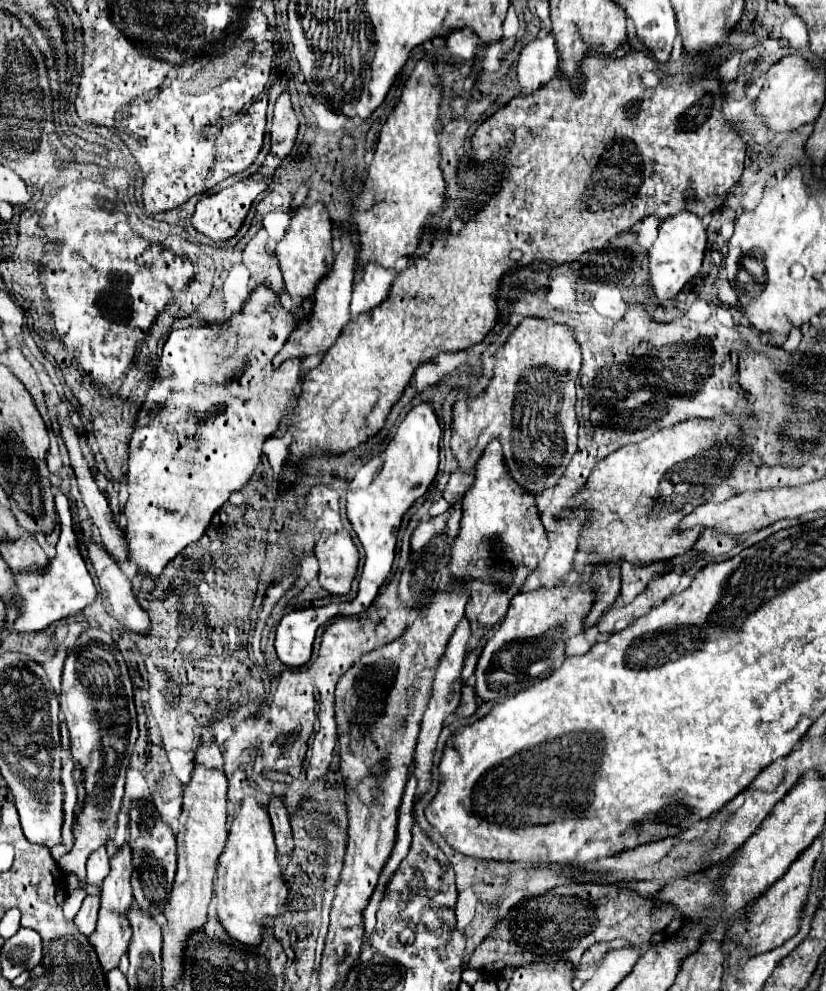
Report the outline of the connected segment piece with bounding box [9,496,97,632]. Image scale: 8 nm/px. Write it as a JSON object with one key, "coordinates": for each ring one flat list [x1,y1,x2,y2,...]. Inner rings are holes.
{"coordinates":[[65,496,55,498,55,508,59,514,59,524,61,524,61,536,57,542,57,554,53,560,49,560,47,568,43,572,39,570,27,570,15,574,17,584,15,590,19,594,19,614,9,628,9,632,39,632,45,630,47,626,61,622,69,616,79,614,85,610,89,604,95,602,97,590,93,586,93,578,87,570,87,564,77,548,77,538,71,528,71,512,69,512,69,502]]}

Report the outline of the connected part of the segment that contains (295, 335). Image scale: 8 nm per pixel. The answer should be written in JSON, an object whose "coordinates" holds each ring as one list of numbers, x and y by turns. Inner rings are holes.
{"coordinates":[[343,232,341,234,341,242,339,242,339,252,335,256,335,264,331,268,331,272,317,286,313,312,311,312,311,316,307,320,303,320,299,324,299,328,295,328,289,334,283,350,273,358,273,366,275,368,279,368,285,360,291,360,291,358,307,358,307,356,313,356,313,354,327,352,335,344,335,340,339,338,343,326,351,318,349,316,349,302,351,302,353,276,355,276,355,248,351,244,351,234]]}

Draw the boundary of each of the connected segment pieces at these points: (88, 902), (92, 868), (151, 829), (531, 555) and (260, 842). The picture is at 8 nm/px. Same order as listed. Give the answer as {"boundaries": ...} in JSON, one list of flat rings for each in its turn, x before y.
{"boundaries":[[[87,896,87,898,83,900,83,906,81,906,79,914,77,914,75,920,73,920,81,934,89,936,89,934,95,930,95,924,97,924,97,910,99,910,99,896,95,896,95,898]],[[99,848,87,860,87,882,99,886,105,880,105,876,109,874,109,870,111,870,111,866,109,866,109,854,107,854,105,848]],[[141,800,139,806,133,806,129,810,129,846,133,854,131,888,135,904,149,914,159,914,159,910,163,910,169,900,177,860,175,860,175,834,171,826,161,820,151,800]],[[493,440,477,462,475,484,465,494,461,510,461,528,451,548,449,574,469,588,469,602,465,606,465,618,471,622,473,634,471,646,467,648,469,652,505,618,511,598,521,590,527,574,539,566,549,542,537,514,535,498,511,478,499,440]],[[247,796,231,822,225,850,219,856,215,884,217,918,225,926,227,934,231,934,231,938,247,946,259,946,263,928,269,928,269,922,285,912,289,896,289,888,277,864,277,850,269,814,255,802,253,796]]]}

